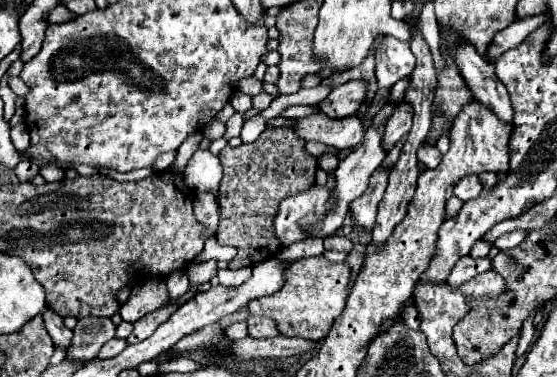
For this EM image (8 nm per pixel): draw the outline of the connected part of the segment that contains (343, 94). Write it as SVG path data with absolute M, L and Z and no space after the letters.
M351 80L343 86L337 86L329 92L329 96L319 104L321 112L329 118L345 118L353 116L367 98L367 82Z

